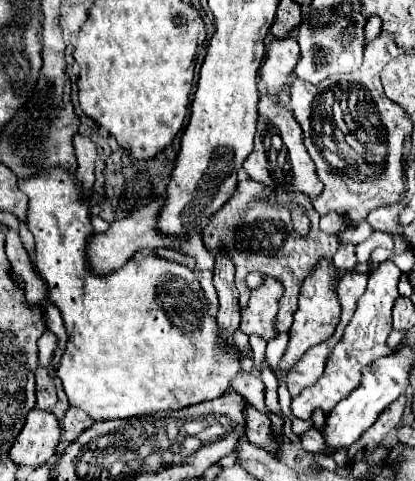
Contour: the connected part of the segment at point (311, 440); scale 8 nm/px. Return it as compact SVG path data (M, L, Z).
M309 429L307 433L301 435L301 445L303 449L311 453L323 453L323 435L317 429Z

